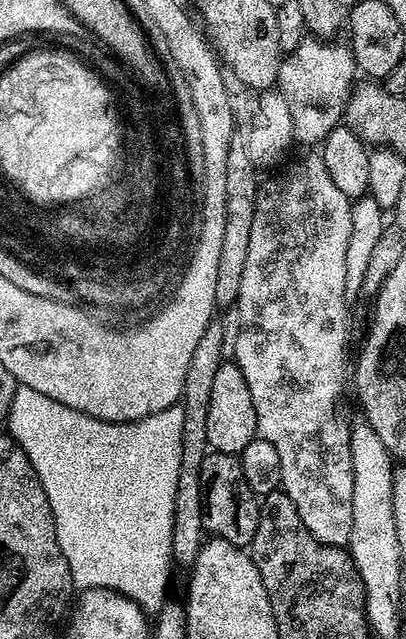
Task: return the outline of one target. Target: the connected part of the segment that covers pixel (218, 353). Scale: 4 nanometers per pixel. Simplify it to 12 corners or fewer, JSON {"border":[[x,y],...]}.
{"border":[[214,319],[183,383],[182,458],[175,488],[173,562],[197,561],[206,539],[201,469],[207,412],[223,364]]}

